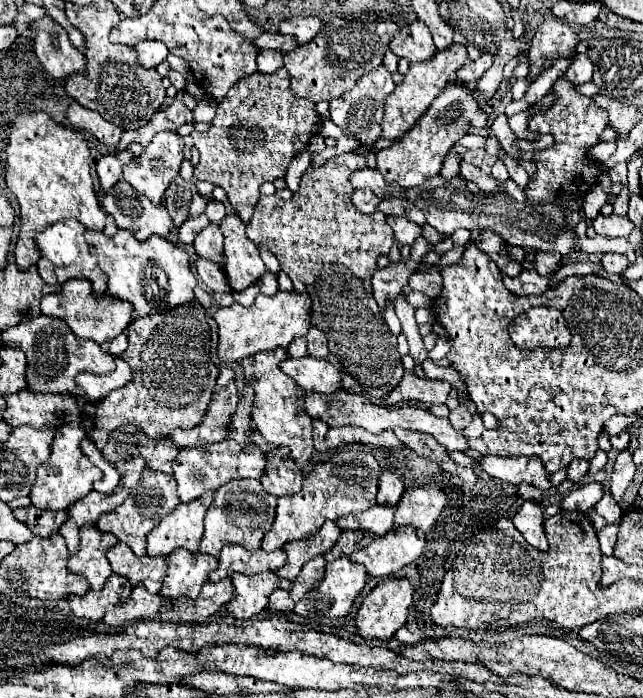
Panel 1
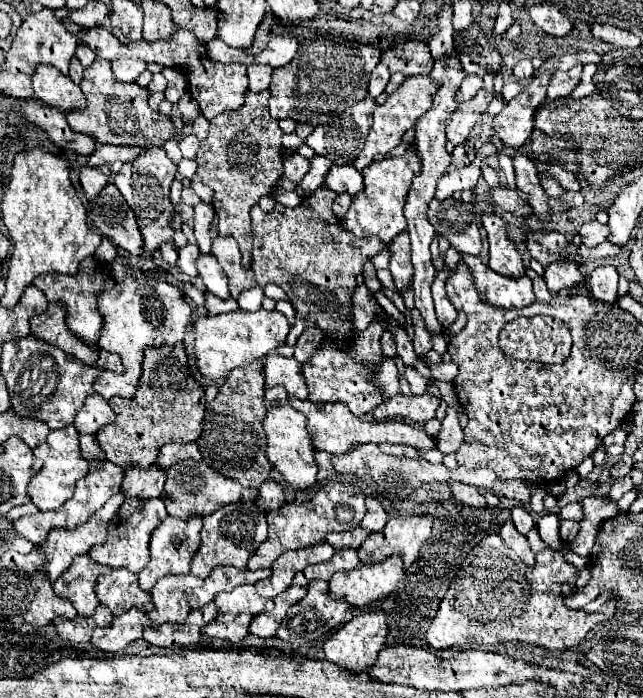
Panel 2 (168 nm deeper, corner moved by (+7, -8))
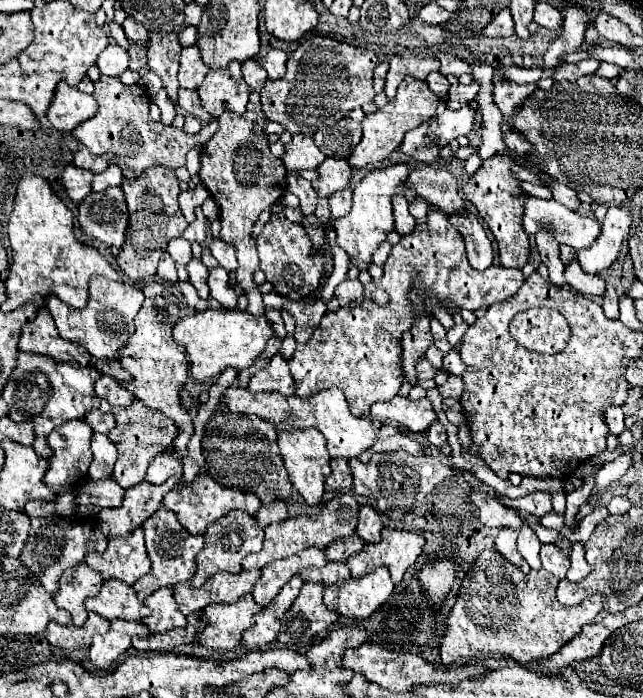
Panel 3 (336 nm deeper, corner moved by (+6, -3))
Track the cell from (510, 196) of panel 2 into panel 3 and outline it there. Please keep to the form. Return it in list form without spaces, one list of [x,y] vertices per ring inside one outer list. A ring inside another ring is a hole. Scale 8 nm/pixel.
[[[528,196],[524,210],[524,230],[536,234],[544,226],[550,228],[556,242],[574,250],[588,248],[600,234],[600,222],[592,216],[580,216],[554,200],[542,200]]]

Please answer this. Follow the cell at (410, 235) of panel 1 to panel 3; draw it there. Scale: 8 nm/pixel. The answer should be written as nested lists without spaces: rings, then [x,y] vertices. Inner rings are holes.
[[[420,316],[414,326],[404,334],[402,338],[402,368],[406,374],[406,380],[410,386],[416,386],[416,364],[422,360],[424,352],[432,346],[432,334],[430,334],[430,316]]]

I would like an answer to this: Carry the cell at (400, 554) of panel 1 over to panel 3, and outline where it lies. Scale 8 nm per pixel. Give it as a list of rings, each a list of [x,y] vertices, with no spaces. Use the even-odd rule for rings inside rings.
[[[380,566],[360,580],[350,578],[348,582],[326,586],[322,600],[328,610],[362,622],[370,618],[390,598],[392,590],[394,584],[390,572],[386,566]]]

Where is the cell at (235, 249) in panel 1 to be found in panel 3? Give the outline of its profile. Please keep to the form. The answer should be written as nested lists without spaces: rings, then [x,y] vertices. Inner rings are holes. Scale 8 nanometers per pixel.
[[[212,240],[208,248],[210,248],[212,256],[218,260],[218,264],[228,272],[228,276],[230,276],[230,284],[234,286],[234,284],[236,284],[236,278],[234,278],[234,276],[236,276],[236,266],[238,266],[234,246],[230,246],[230,244],[222,242],[222,240]]]

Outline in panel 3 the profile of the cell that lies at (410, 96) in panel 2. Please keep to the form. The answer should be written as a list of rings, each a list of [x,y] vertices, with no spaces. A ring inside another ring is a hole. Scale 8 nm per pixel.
[[[416,78],[402,80],[402,84],[398,86],[396,98],[362,120],[362,140],[354,148],[354,152],[348,156],[350,168],[366,170],[378,162],[388,160],[390,154],[402,144],[406,130],[420,126],[422,122],[426,122],[426,118],[432,118],[436,114],[436,108],[438,108],[438,96],[428,88],[424,80],[416,80]]]

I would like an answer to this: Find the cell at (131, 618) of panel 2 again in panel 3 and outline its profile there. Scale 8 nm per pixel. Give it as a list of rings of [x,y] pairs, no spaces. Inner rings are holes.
[[[112,620],[110,630],[104,636],[94,636],[92,646],[88,650],[88,658],[96,670],[110,670],[122,654],[126,654],[132,646],[132,638],[148,636],[148,628],[142,622],[128,620]]]

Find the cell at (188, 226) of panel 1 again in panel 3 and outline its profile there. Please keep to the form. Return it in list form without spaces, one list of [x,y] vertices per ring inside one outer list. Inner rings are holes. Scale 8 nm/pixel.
[[[192,258],[190,264],[186,266],[186,270],[188,270],[188,274],[190,274],[190,284],[196,288],[198,296],[200,296],[202,300],[208,300],[208,298],[210,298],[210,294],[208,294],[208,284],[206,284],[206,280],[208,280],[208,268],[206,268],[200,260]]]

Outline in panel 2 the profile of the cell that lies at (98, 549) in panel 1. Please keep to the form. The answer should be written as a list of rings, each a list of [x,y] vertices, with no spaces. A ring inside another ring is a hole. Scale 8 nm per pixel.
[[[77,555],[71,567],[53,583],[53,589],[59,597],[67,597],[81,617],[85,615],[89,617],[99,605],[97,593],[95,593],[97,577],[109,571],[111,571],[109,567],[101,563],[93,563],[89,555]]]

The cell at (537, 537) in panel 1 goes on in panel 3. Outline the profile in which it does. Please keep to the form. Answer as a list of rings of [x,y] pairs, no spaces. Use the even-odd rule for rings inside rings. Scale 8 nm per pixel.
[[[502,528],[496,536],[496,552],[502,554],[510,564],[518,566],[526,574],[526,572],[530,572],[530,566],[528,566],[528,562],[524,562],[524,558],[516,550],[516,536],[518,536],[516,530]]]

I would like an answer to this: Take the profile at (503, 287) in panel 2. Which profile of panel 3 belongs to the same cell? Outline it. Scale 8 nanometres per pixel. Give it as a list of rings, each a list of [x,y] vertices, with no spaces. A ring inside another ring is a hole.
[[[432,208],[426,214],[426,222],[416,220],[414,232],[402,236],[392,248],[390,258],[384,264],[384,276],[378,282],[364,286],[362,302],[350,302],[348,306],[326,312],[310,342],[306,342],[306,346],[296,346],[294,356],[288,360],[296,386],[294,394],[306,398],[324,388],[338,386],[346,396],[350,412],[362,418],[370,412],[374,402],[394,398],[404,382],[404,372],[400,368],[402,334],[410,330],[420,314],[416,302],[410,298],[410,290],[418,294],[422,310],[434,318],[432,300],[454,316],[462,308],[478,310],[480,306],[508,300],[518,292],[522,282],[524,276],[520,270],[502,266],[490,266],[484,272],[472,270],[466,258],[462,234],[452,230],[446,212]],[[374,288],[384,288],[390,294],[390,306],[380,308],[370,300]]]

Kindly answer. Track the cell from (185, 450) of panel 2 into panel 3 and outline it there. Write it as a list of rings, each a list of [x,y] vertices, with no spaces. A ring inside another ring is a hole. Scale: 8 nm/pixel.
[[[168,448],[166,452],[158,454],[150,462],[148,472],[146,472],[146,482],[164,484],[168,476],[174,476],[174,474],[182,474],[182,464],[180,464],[180,456],[172,448]]]

